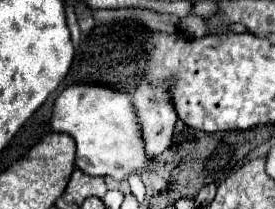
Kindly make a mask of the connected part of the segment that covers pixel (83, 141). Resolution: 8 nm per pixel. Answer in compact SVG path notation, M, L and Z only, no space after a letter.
M69 85L53 103L49 127L55 133L67 133L77 143L77 167L87 175L111 175L125 179L129 173L151 165L143 153L141 131L135 109L125 93L101 85Z

